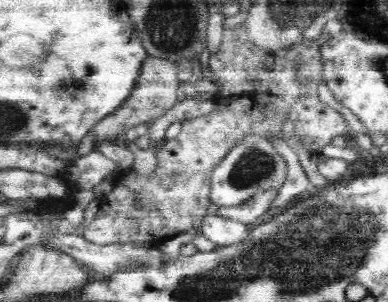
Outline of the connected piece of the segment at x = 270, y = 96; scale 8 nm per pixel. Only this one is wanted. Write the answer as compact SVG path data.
M234 27L223 29L223 40L219 51L209 58L209 68L214 73L212 80L217 82L219 87L217 98L220 107L217 111L211 112L204 118L195 118L181 124L181 131L174 139L165 141L160 149L155 152L157 165L148 176L138 174L133 169L123 170L122 178L115 182L110 194L104 196L104 200L110 206L99 206L98 214L84 228L83 237L91 243L102 246L116 247L140 247L144 250L144 256L132 256L132 260L124 260L116 268L110 269L107 273L97 272L99 278L114 278L114 276L128 271L143 270L144 267L152 266L150 252L156 250L168 239L178 239L182 235L190 235L201 228L202 216L206 214L211 204L211 174L214 167L228 154L232 145L244 132L259 132L268 135L275 133L277 138L282 136L281 128L286 119L290 120L295 127L297 136L306 148L313 152L332 141L336 136L346 136L350 131L346 119L340 112L332 111L332 128L318 128L322 120L322 112L326 112L325 106L318 106L318 82L321 80L320 53L315 45L294 44L291 48L284 48L274 53L274 64L271 70L267 70L265 64L267 52L262 51L250 42L246 27Z

